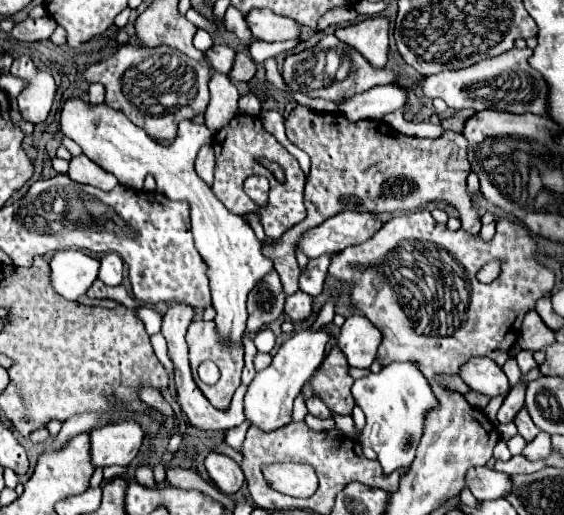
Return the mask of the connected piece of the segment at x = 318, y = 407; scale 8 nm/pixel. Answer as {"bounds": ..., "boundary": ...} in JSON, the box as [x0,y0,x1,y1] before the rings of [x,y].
{"bounds":[307,395,333,419],"boundary":[[[311,395],[311,397],[307,399],[307,407],[309,407],[309,413],[315,415],[315,417],[319,417],[319,419],[327,419],[327,417],[333,415],[331,409],[329,409],[329,407],[321,401],[321,397],[317,397],[317,395]]]}

